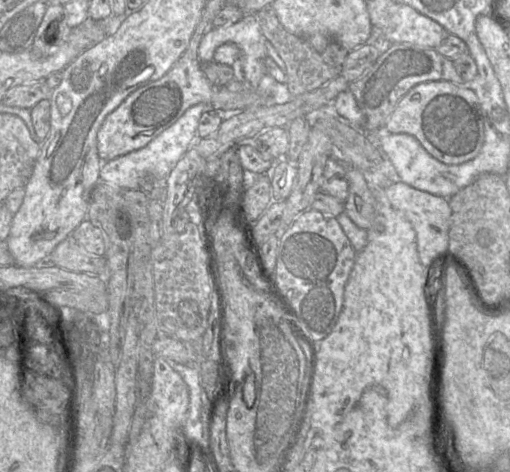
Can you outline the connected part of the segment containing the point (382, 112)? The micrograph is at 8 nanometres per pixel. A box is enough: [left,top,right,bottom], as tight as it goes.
[349,43,469,132]

